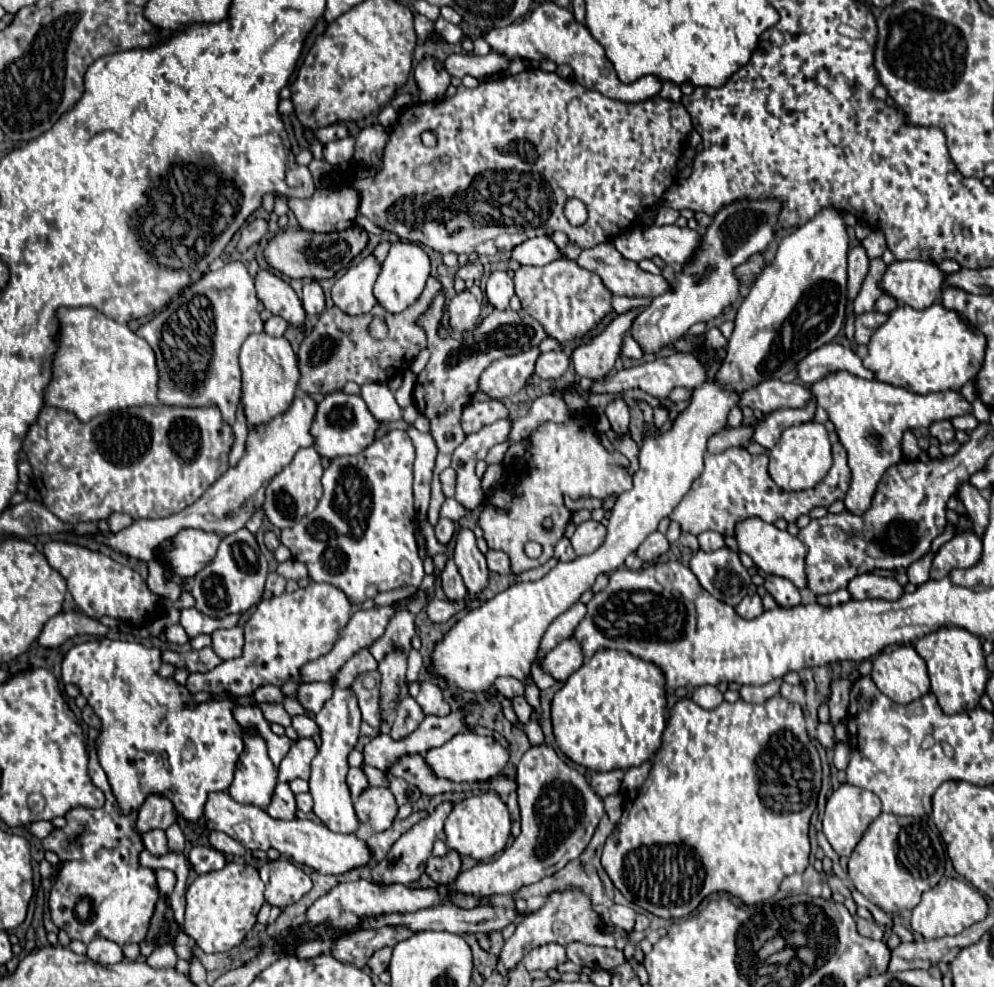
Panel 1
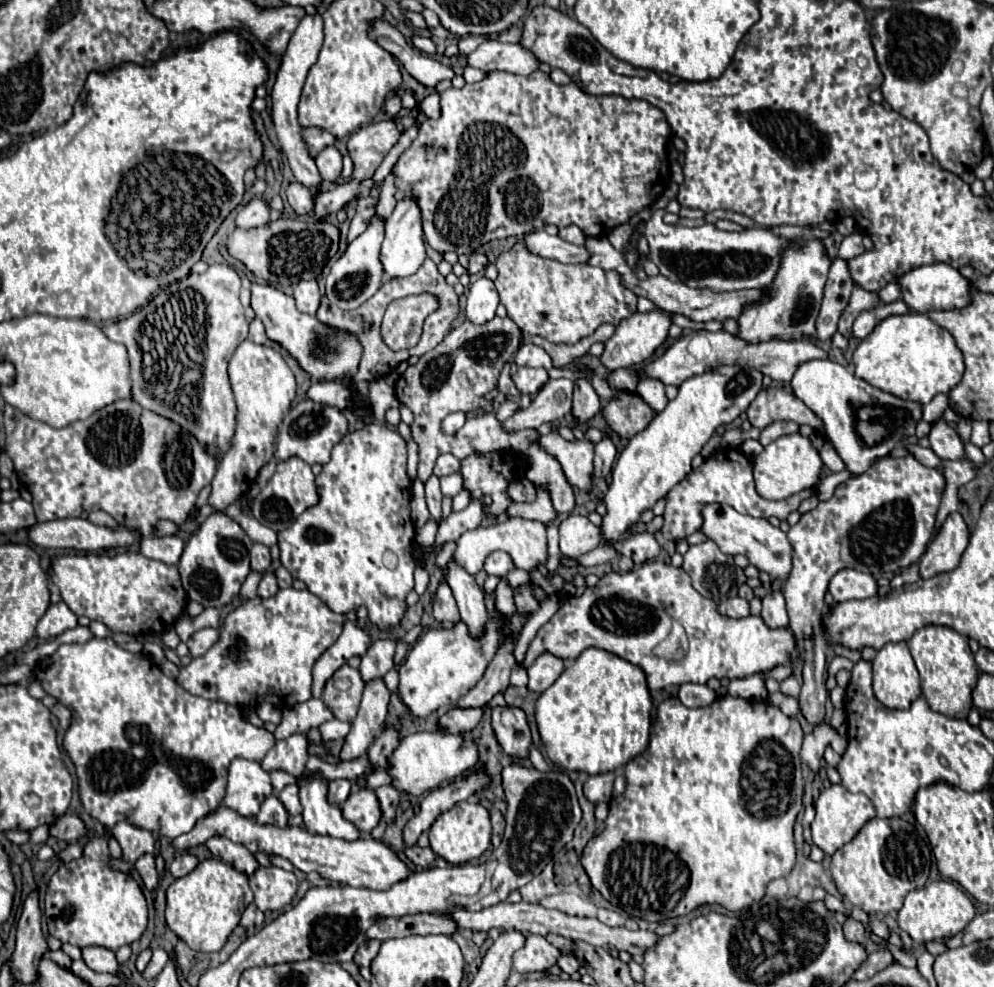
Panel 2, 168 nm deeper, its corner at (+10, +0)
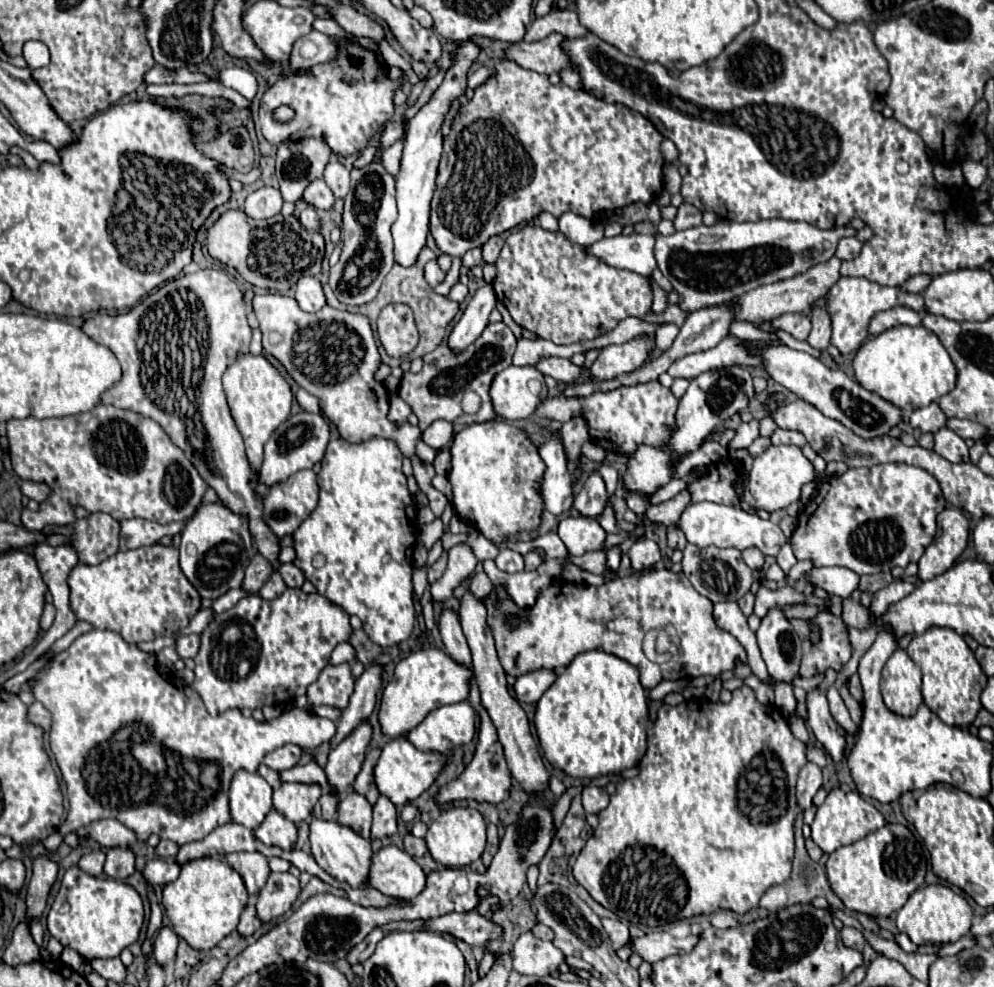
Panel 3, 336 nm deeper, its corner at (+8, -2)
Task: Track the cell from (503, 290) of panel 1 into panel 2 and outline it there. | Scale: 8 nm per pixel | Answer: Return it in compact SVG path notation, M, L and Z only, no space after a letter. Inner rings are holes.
M482 277L474 283L470 283L468 293L468 305L466 305L466 319L474 325L482 325L496 315L498 307L498 291L494 283L488 277Z

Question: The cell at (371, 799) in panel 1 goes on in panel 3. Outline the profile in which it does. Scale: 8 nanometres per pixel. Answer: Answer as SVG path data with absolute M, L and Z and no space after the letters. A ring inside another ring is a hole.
M360 793L346 795L338 805L338 823L354 829L364 839L370 839L372 825L372 803Z

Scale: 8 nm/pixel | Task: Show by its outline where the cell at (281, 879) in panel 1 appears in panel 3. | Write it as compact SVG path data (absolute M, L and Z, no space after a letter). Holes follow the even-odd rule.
M270 873L266 885L258 895L258 917L268 923L280 915L284 915L300 893L300 883L290 873Z

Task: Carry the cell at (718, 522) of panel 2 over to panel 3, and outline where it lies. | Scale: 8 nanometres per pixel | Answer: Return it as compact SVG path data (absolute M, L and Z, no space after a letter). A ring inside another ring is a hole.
M694 503L688 505L680 517L680 529L684 531L686 539L698 547L708 547L708 545L716 545L716 547L734 547L734 549L748 549L748 547L756 547L760 549L766 557L776 557L778 551L788 543L786 535L782 533L782 529L778 525L774 525L772 521L764 521L758 515L752 515L748 511L736 509L736 507L728 507L728 505L718 505L718 503Z

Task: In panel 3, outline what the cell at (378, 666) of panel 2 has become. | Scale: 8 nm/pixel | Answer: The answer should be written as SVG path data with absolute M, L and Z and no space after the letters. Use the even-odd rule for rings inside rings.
M374 663L366 667L366 671L358 677L354 693L350 697L350 705L342 711L342 719L338 721L338 731L332 737L332 747L336 747L344 737L348 737L370 713L376 705L376 693L382 687L382 665Z

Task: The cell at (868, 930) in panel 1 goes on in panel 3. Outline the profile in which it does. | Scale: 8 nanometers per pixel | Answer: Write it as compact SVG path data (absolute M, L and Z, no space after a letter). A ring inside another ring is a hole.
M844 927L844 929L840 931L840 935L842 935L842 943L844 943L846 947L852 947L852 949L862 951L864 945L866 945L862 933L860 933L858 929L854 929L854 927Z

